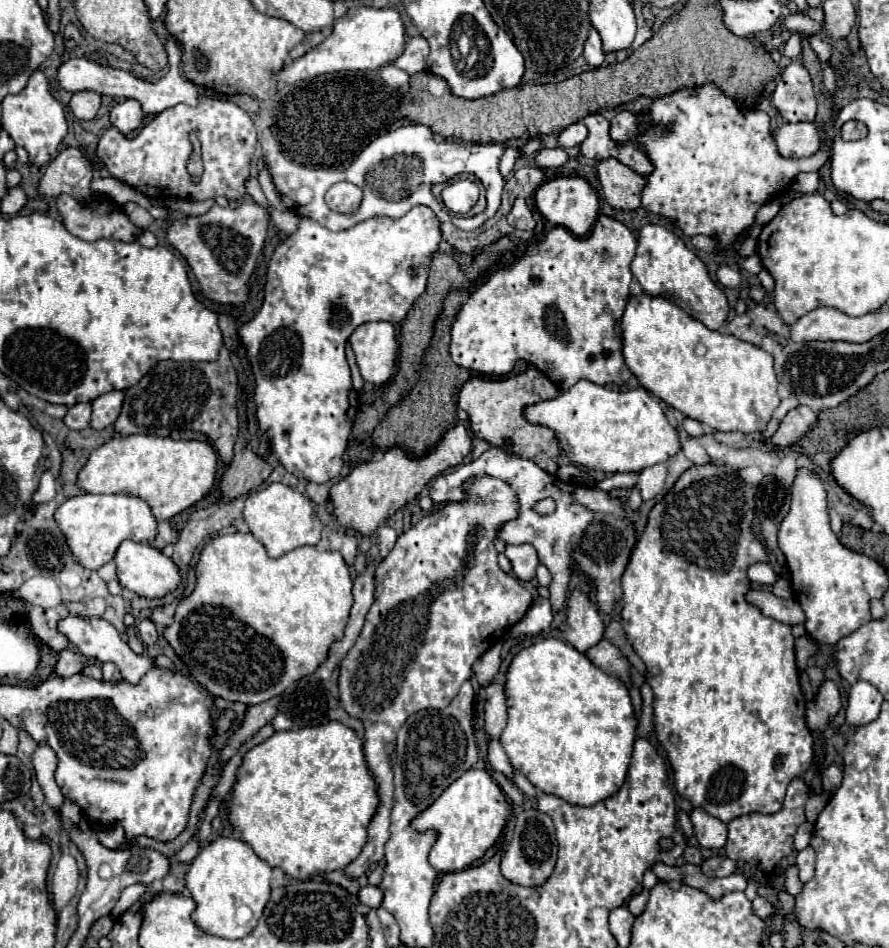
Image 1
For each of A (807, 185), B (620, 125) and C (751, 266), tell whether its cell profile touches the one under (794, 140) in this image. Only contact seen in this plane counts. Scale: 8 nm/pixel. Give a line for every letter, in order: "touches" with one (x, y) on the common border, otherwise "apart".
A: apart
B: touches (791, 157)
C: apart

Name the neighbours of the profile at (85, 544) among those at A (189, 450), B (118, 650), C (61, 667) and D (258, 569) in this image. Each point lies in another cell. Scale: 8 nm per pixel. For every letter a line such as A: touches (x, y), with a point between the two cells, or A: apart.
A: touches (126, 494)
B: apart
C: apart
D: apart

